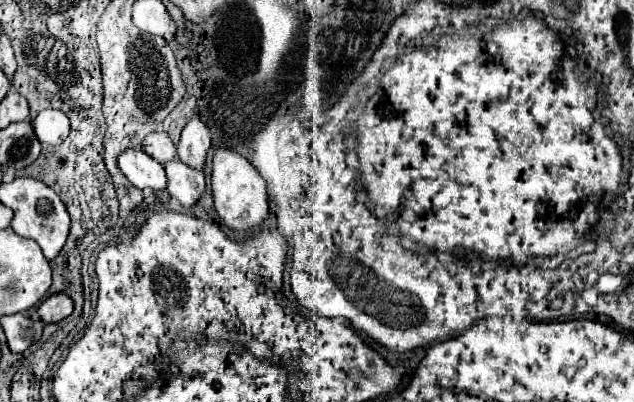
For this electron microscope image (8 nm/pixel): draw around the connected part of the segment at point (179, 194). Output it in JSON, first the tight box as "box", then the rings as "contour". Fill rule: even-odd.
{"box":[165,160,205,208],"contour":[[[175,160],[175,162],[167,162],[165,164],[167,170],[167,192],[173,200],[177,200],[183,208],[193,208],[201,194],[205,192],[205,176],[203,172],[191,170],[189,166],[183,166],[183,162]]]}

